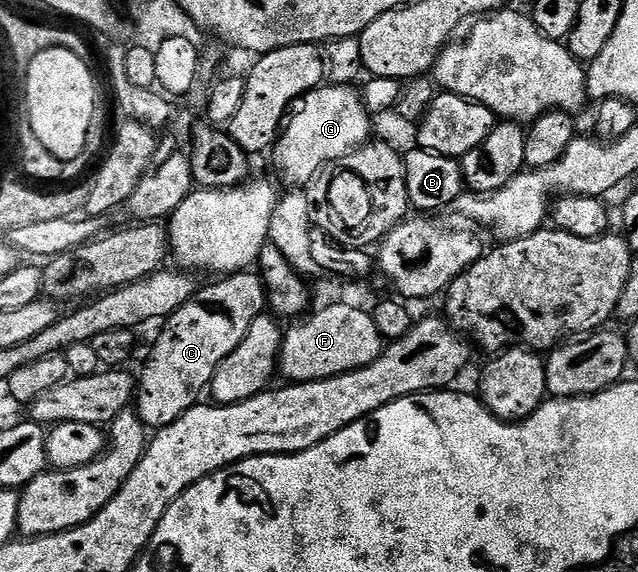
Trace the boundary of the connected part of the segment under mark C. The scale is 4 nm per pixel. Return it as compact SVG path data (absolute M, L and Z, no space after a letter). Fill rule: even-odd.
M232 273L227 277L220 277L217 283L212 283L209 287L201 286L193 299L186 301L173 315L169 315L164 327L160 331L160 336L156 339L156 344L152 347L152 352L148 355L148 360L144 363L144 368L138 375L138 386L134 391L134 410L140 416L145 428L159 429L170 425L184 411L197 406L200 394L205 394L206 388L211 384L214 373L218 369L220 362L246 337L250 325L265 310L266 292L264 280L256 273Z

